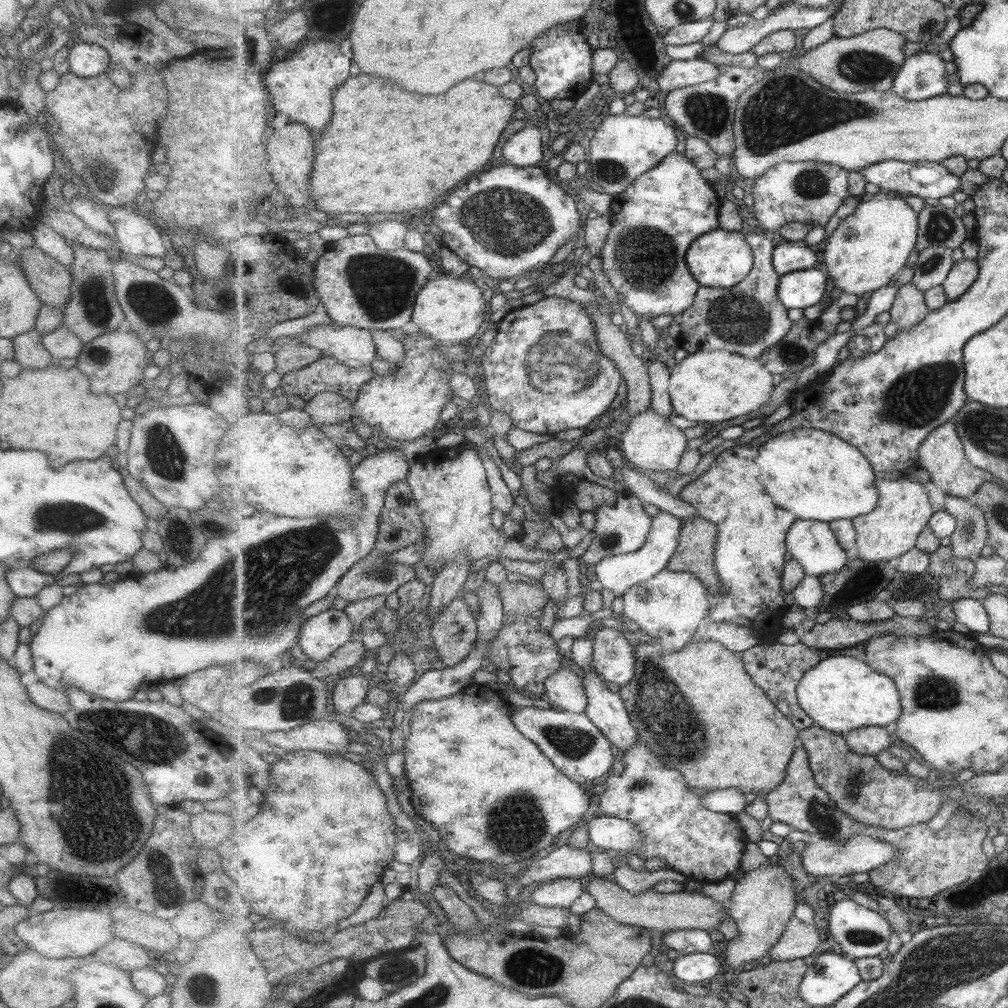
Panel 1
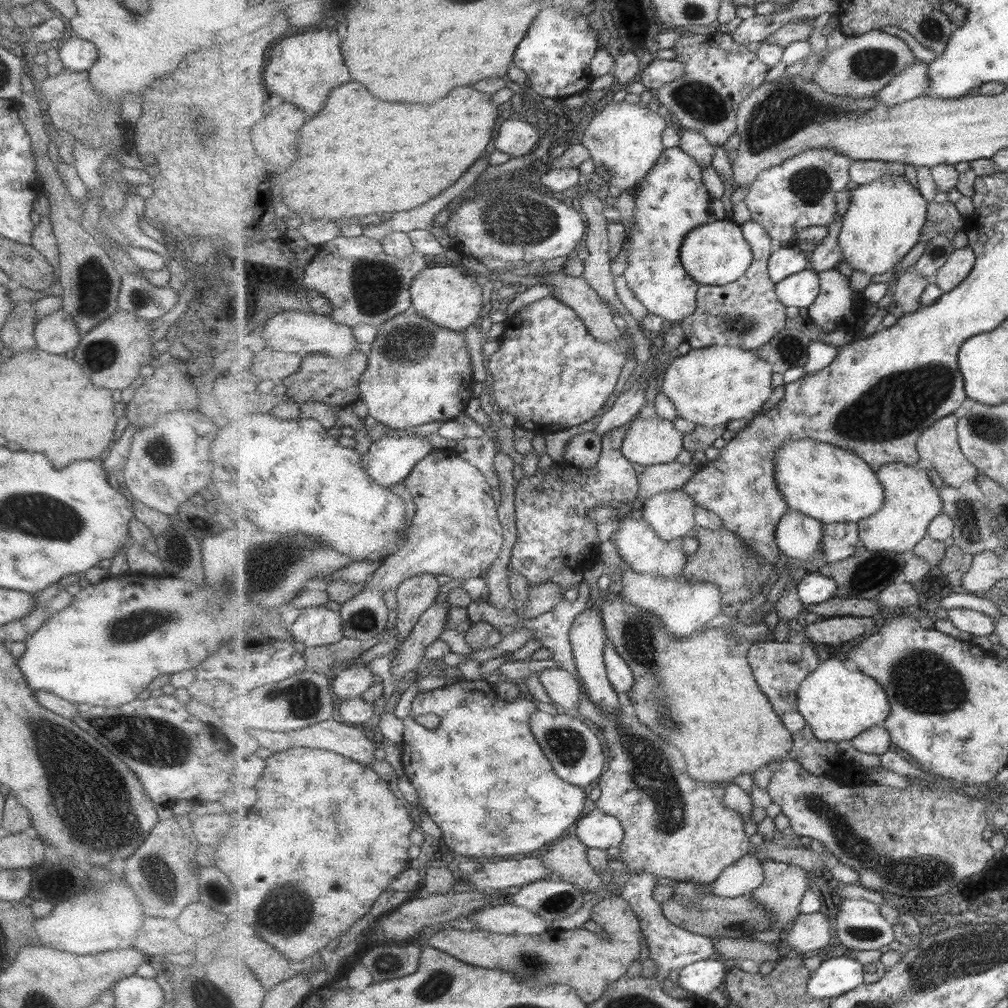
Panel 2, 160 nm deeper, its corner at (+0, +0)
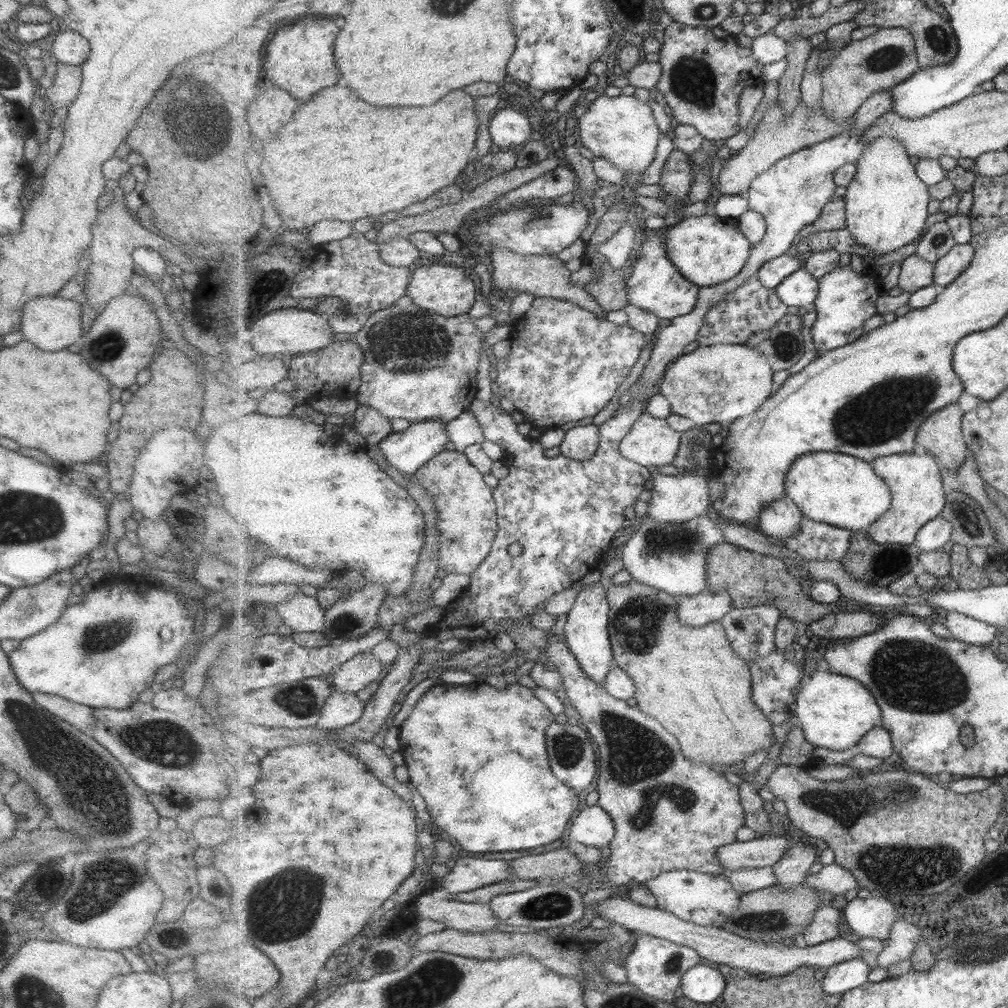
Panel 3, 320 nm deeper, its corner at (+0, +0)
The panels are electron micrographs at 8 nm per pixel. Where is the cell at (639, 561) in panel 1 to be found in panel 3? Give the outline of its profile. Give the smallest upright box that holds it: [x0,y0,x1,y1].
[648,471,709,523]

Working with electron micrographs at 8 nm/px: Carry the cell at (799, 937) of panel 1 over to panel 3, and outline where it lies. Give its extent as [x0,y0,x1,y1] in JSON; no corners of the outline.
[803,905,841,945]

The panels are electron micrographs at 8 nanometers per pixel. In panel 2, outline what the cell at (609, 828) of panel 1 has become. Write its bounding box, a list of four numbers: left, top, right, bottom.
[575,808,625,850]

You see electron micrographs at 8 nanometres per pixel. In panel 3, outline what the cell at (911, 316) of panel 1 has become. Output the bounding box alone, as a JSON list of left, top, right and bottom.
[898,254,936,294]

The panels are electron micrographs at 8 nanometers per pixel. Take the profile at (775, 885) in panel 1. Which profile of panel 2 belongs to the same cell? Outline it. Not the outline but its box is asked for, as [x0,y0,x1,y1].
[750,860,812,932]

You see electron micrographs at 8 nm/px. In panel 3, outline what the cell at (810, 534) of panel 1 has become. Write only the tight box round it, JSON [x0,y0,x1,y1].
[756,494,803,545]

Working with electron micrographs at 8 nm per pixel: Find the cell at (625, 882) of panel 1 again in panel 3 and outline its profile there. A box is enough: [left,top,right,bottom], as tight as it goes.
[624,934,702,1004]

